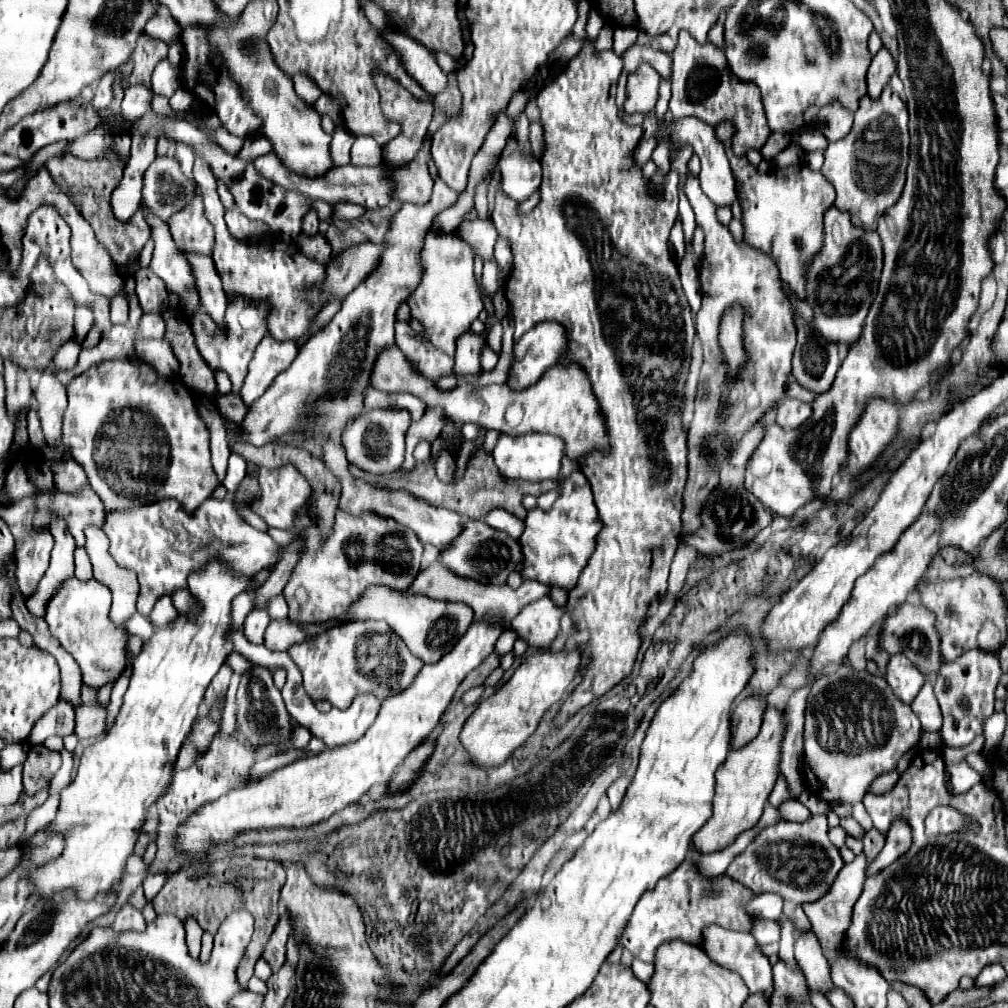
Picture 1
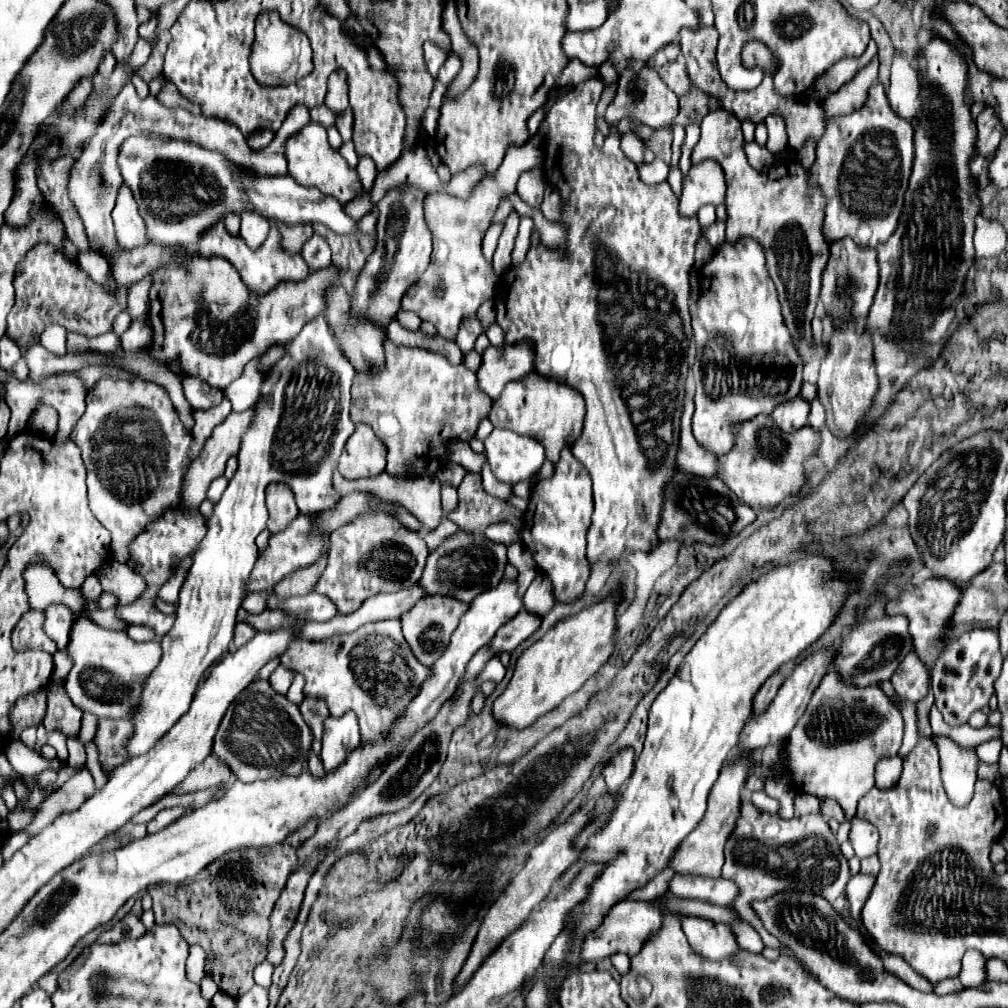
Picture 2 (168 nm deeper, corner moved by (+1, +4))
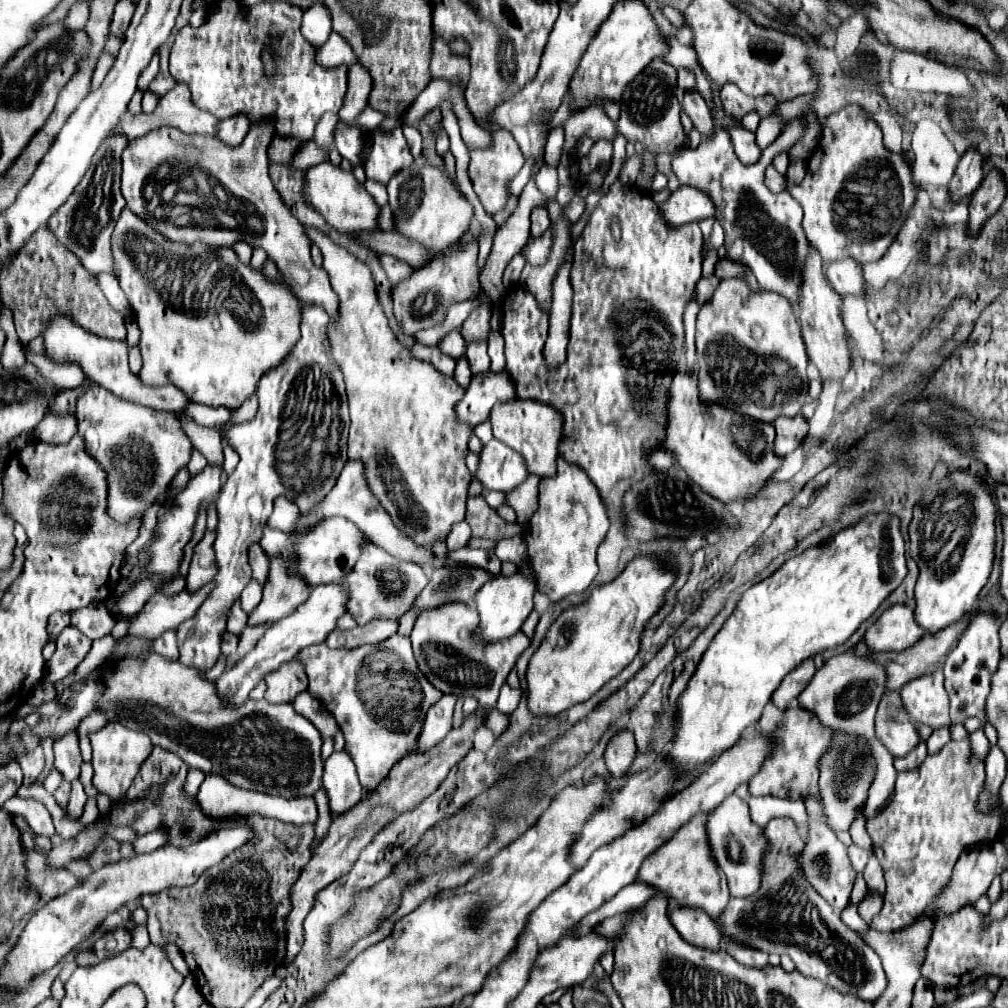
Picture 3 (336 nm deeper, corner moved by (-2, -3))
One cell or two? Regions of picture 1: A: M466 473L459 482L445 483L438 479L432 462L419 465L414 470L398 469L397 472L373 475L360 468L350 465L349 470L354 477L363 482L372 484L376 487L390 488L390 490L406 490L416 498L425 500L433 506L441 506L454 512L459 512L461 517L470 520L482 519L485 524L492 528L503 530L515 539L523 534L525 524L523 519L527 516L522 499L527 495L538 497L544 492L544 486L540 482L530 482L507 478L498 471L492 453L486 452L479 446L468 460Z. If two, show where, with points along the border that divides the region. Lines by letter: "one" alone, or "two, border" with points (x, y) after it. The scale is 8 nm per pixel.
A: two, border (480, 518), (490, 509), (498, 506), (522, 519)

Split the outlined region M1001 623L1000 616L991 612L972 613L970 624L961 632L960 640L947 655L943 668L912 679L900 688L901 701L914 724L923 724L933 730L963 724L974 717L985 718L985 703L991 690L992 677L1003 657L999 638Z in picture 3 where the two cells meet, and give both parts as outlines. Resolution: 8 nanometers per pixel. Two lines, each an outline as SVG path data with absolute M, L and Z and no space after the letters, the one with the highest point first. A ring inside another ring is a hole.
M991 612L972 613L970 624L961 632L954 650L947 655L942 668L945 691L949 698L951 724L963 724L966 720L985 718L985 703L991 690L992 677L997 671L1001 655L999 629L1002 619Z
M941 669L912 679L900 688L901 701L914 724L923 724L932 730L951 726L949 698L944 683Z

